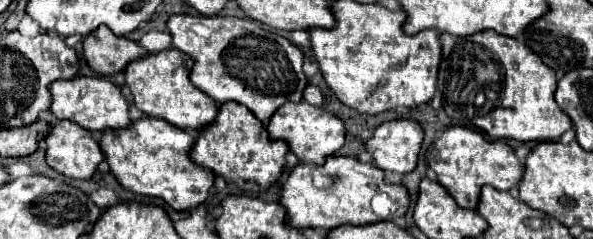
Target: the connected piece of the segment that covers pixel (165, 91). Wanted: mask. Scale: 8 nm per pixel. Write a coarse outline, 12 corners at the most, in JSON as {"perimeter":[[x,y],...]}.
{"perimeter":[[177,49],[125,67],[133,103],[179,129],[201,131],[219,105],[189,83]]}

